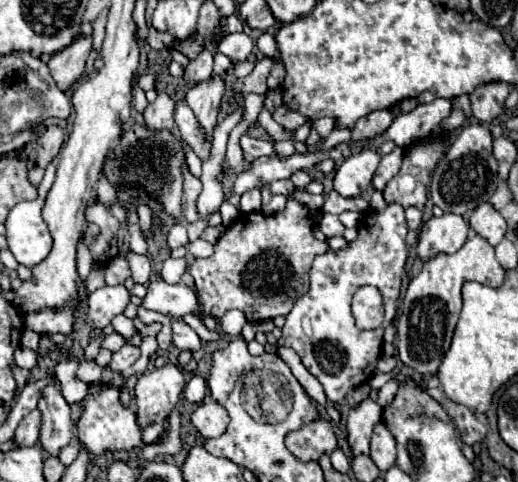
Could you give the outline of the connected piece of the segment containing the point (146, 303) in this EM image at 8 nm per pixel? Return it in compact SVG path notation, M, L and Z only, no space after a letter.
M156 279L148 283L148 293L142 299L142 307L148 311L156 311L156 313L180 319L182 315L196 311L198 297L194 289L182 283L170 285L162 279Z

